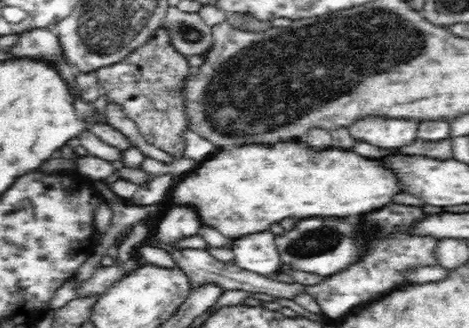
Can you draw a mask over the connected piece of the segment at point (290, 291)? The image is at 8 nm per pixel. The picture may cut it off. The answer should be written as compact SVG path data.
M182 249L171 253L177 261L177 266L188 277L190 283L190 293L192 291L201 289L202 287L218 287L224 291L226 290L246 290L252 293L263 292L273 295L274 297L284 297L293 299L294 294L300 290L301 285L297 283L281 283L274 281L268 277L259 275L258 273L240 268L233 262L223 262L212 257L207 250L204 249Z

